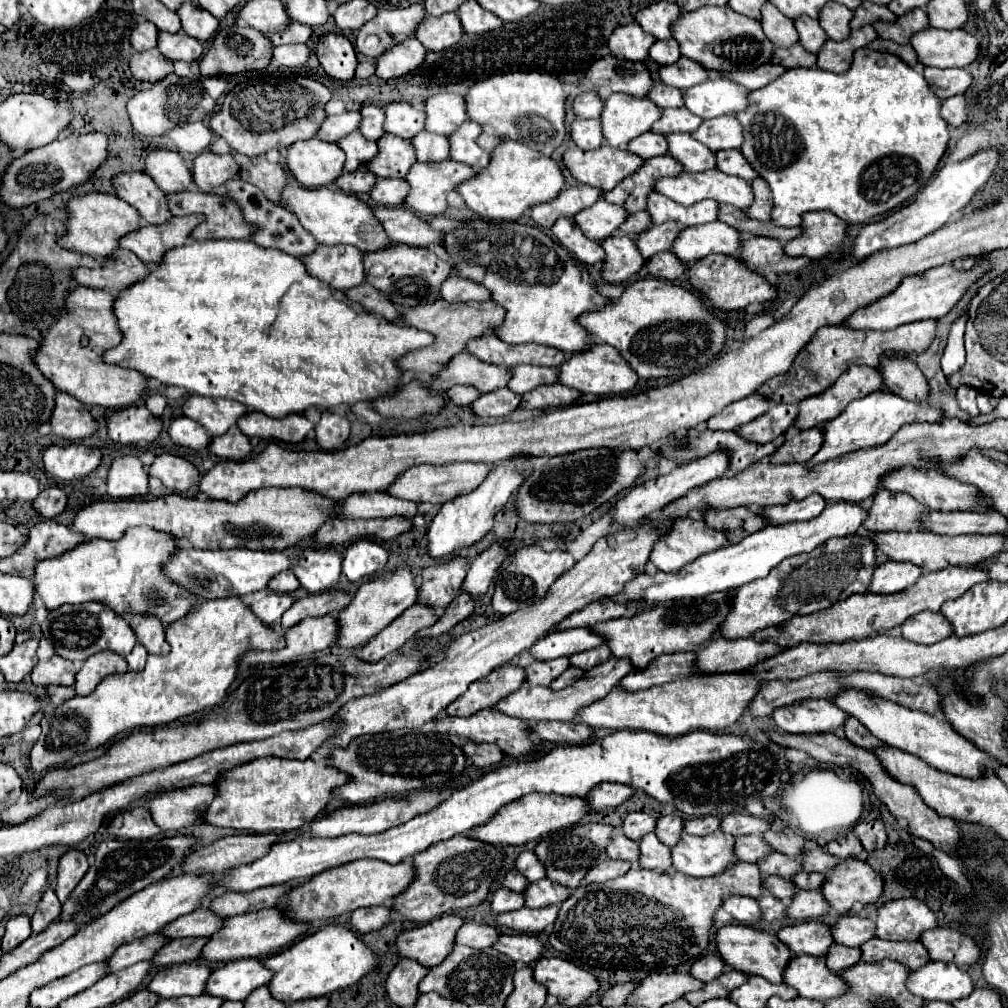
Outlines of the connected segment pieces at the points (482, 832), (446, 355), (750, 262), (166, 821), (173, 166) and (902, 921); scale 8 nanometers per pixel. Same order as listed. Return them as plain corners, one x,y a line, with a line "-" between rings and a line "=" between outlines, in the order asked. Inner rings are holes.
527,794
525,798
519,798
517,802
511,802
509,806
501,806
497,812
497,818
493,822
485,822
485,826
477,826
477,830
469,830
465,834
467,838
477,838
481,842
489,844
509,844
509,846
521,846
531,840
539,840
541,836
573,826
587,814
583,798
565,798
559,794
=
437,300
431,304
405,308
401,318
397,320
397,324
405,324
405,326
413,326
417,330
431,332
435,336
435,342
433,342
433,346
425,346
425,348
409,352
405,358
401,358
401,362
397,362
397,366
401,366
403,372
435,374
435,372
439,372
439,368
443,364
447,364
449,358
463,352
465,342
469,338
491,332
491,328
499,326
503,322
503,318
505,318
505,310
491,300
489,302
455,302
455,304
449,304
445,300
=
751,236
741,240
741,254
737,256
745,266
757,274
783,274
803,270
811,260
805,256
789,258
783,254
783,244
765,236
=
187,786
161,790
147,800
149,812
161,830
181,830
199,820
201,812
213,802
213,786
=
153,150
145,158
145,172
165,190
165,194
175,194
187,190
193,182
191,170
181,162
181,156
171,150
=
899,898
883,904
875,918
875,936
883,940
917,940
921,932
935,928
935,914
915,898

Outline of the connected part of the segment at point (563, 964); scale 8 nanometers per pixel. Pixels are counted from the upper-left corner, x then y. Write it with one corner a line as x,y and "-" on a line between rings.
543,956
533,964
533,980
545,984
549,994
555,994
565,1006
583,1004
599,988
591,972
555,956

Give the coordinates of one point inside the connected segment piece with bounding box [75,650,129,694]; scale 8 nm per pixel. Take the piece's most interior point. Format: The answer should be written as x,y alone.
95,668

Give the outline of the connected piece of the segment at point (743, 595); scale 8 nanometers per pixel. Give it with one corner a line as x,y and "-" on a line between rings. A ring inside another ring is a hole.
857,532
843,538
831,538
809,554
785,558
785,562
781,562
777,570
771,570
767,578
759,578
757,582
749,582
749,586
735,590
731,612
721,626
721,636
747,638
753,632
777,626
791,616
813,614
849,598
851,594
869,592
875,570
875,550
877,544
873,542
871,532

